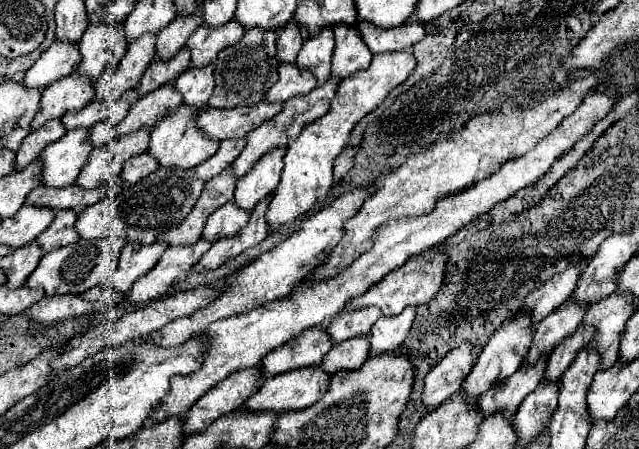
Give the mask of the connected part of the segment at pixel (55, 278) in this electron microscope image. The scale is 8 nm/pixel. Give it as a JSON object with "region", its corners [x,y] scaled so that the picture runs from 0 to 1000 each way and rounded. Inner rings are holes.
{"region":[[[166,528],[166,532],[150,532],[150,537],[125,532],[122,541],[113,541],[106,550],[94,550],[81,563],[72,563],[63,577],[59,595],[50,604],[50,612],[44,617],[44,626],[38,635],[44,644],[69,644],[72,657],[103,657],[103,653],[106,657],[128,657],[128,648],[150,639],[169,612],[172,586],[169,586],[166,568],[182,568],[182,595],[185,595],[185,568],[188,568],[191,546],[194,546],[191,532]]]}

